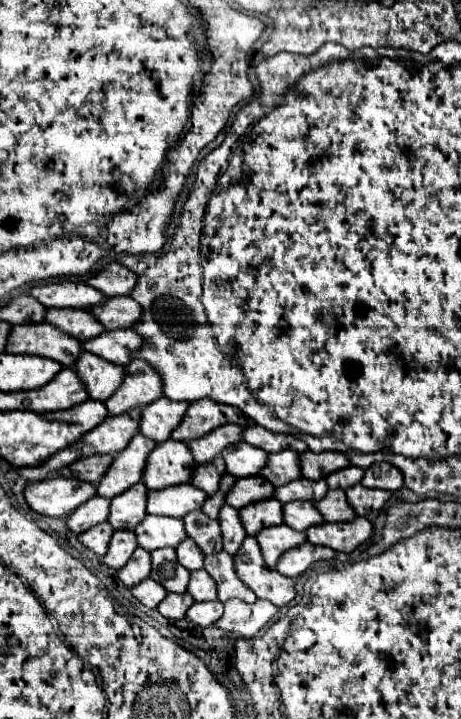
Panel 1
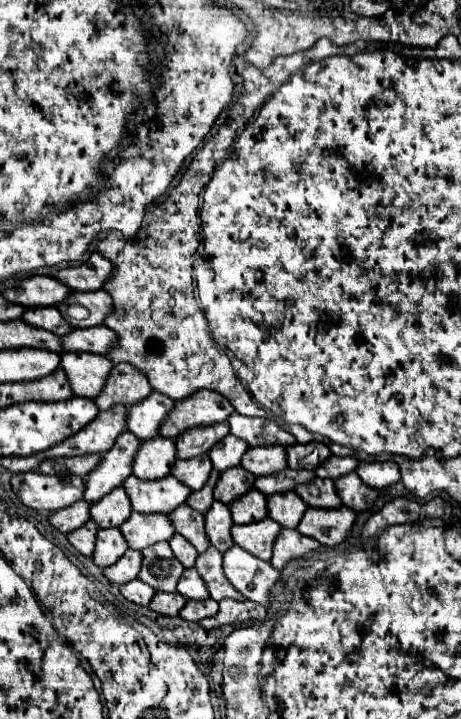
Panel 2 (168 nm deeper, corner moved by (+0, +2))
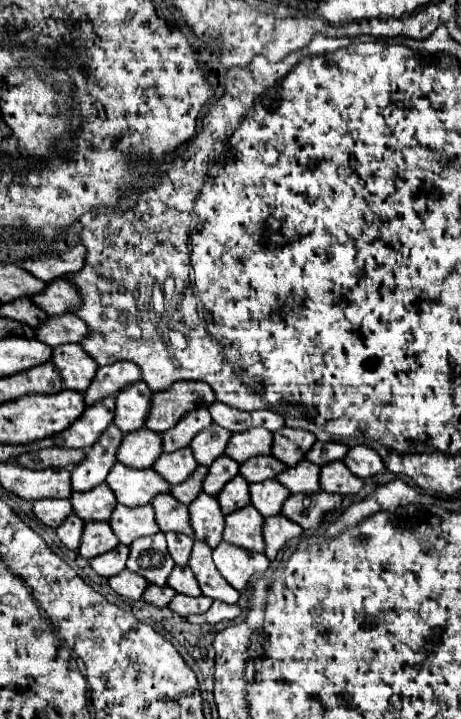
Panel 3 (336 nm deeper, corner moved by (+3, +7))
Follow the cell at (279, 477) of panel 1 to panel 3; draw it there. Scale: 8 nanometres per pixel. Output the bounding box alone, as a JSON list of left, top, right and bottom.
[226,428,272,464]

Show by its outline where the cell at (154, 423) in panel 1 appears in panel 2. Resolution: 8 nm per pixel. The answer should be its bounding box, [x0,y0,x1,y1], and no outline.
[127,391,175,441]

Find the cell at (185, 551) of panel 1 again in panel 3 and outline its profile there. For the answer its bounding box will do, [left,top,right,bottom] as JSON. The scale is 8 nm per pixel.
[166,532,194,566]

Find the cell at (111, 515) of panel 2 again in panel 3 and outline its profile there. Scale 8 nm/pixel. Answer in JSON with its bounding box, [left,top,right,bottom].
[70,484,118,522]

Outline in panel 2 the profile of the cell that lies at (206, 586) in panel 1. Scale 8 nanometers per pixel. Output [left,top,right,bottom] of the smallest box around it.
[177,569,207,599]

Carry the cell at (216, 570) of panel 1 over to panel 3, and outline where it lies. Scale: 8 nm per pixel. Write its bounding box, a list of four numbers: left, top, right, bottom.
[188,540,240,604]

